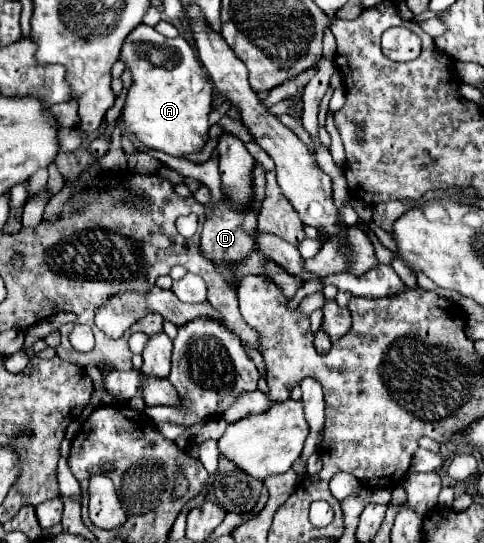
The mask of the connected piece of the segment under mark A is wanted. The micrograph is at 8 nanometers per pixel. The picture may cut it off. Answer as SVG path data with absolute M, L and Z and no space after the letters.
M139 24L127 36L121 58L131 68L133 86L129 88L119 126L147 146L177 158L201 152L209 140L213 84L187 40L181 36L171 40L151 26Z

